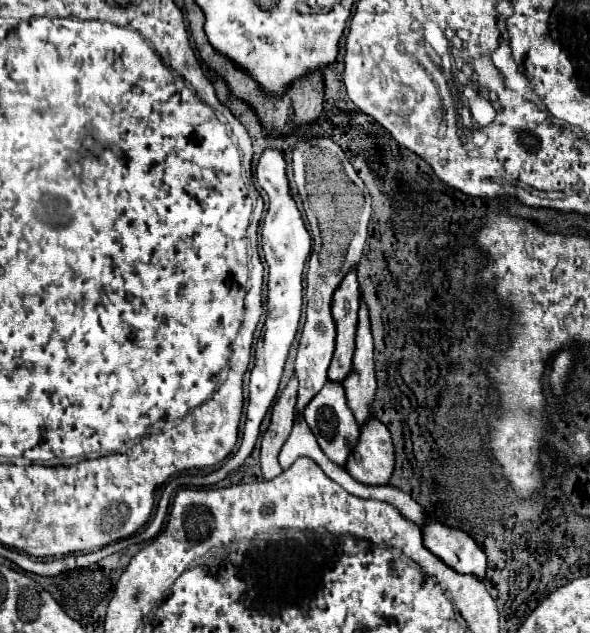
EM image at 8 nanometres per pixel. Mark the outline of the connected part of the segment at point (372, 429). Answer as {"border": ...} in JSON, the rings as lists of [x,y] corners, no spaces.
{"border":[[[373,419],[361,427],[359,447],[351,451],[347,473],[363,485],[389,485],[395,469],[395,449],[391,435],[383,423]]]}

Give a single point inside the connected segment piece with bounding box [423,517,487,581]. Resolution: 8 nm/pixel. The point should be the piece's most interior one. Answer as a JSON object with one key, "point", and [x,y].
{"point":[455,548]}

